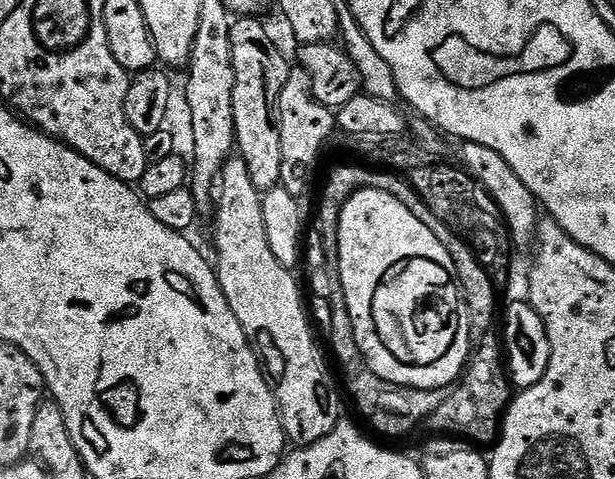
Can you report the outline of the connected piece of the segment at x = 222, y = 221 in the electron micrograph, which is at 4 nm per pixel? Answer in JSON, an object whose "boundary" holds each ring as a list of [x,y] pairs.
{"boundary":[[[241,159],[228,161],[223,167],[221,184],[217,189],[217,204],[213,210],[215,253],[219,256],[217,276],[229,307],[233,307],[233,315],[237,315],[237,323],[243,325],[245,335],[253,342],[266,372],[273,378],[275,401],[279,405],[279,417],[287,432],[288,442],[295,447],[306,447],[325,439],[341,420],[339,389],[335,386],[335,377],[331,374],[314,335],[311,334],[307,309],[303,306],[303,297],[299,294],[298,283],[295,282],[296,274],[277,263],[273,250],[269,248],[269,239],[265,239],[265,215],[261,215],[262,206],[261,190],[253,187],[247,164]]]}

